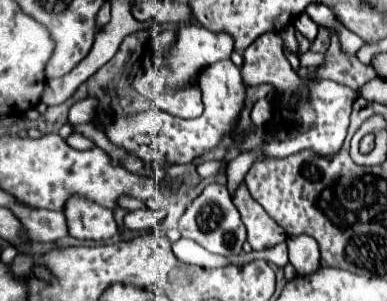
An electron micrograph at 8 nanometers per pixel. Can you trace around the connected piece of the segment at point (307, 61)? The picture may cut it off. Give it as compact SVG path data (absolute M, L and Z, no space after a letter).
M306 51L306 53L300 55L298 59L300 59L302 67L320 67L320 65L324 63L324 55L320 55L320 53L312 53L312 51Z

